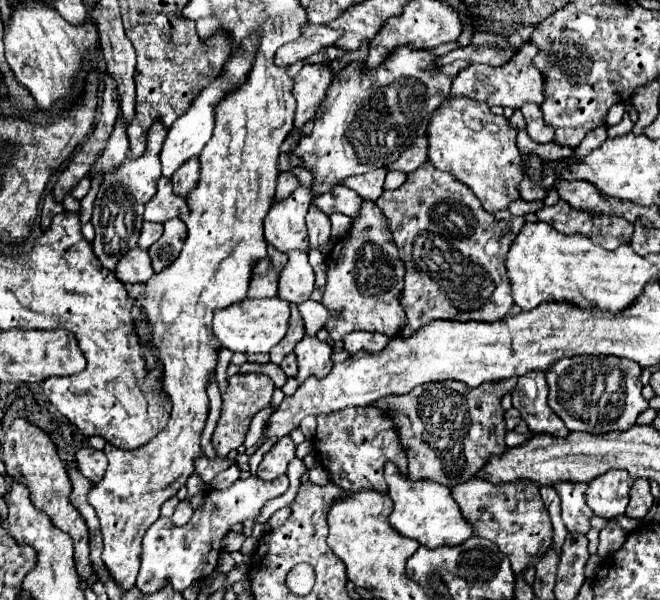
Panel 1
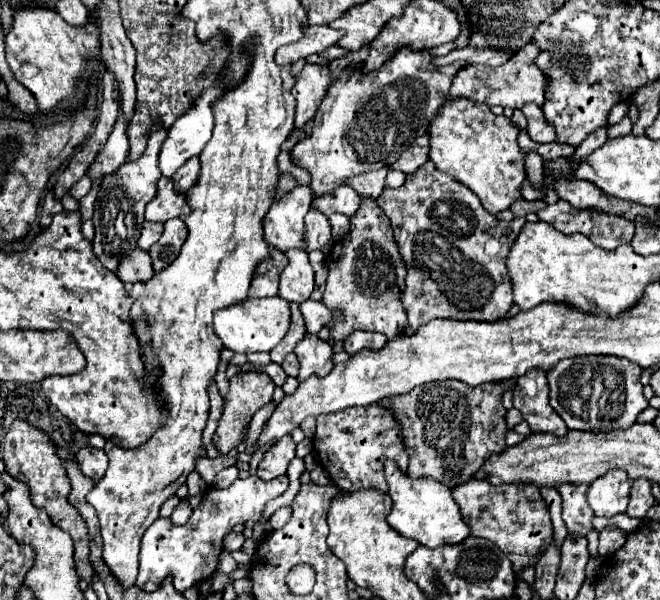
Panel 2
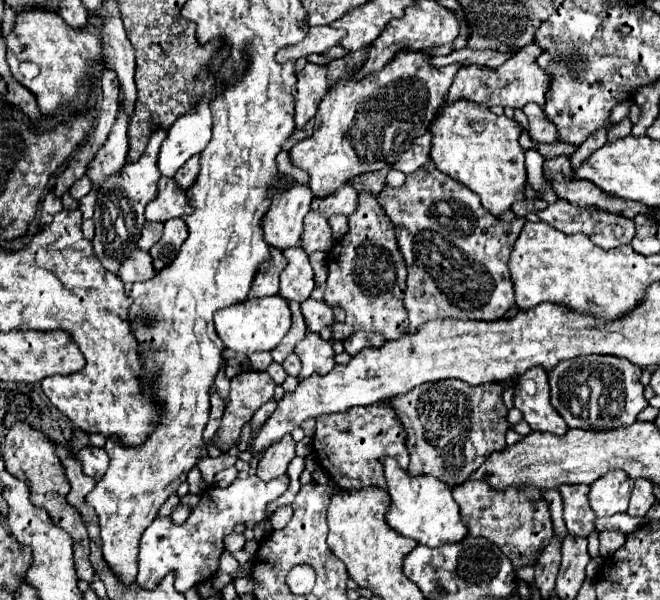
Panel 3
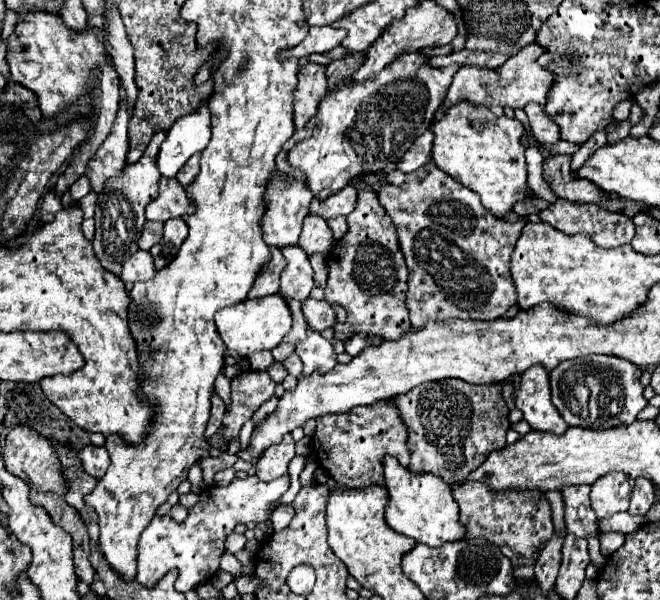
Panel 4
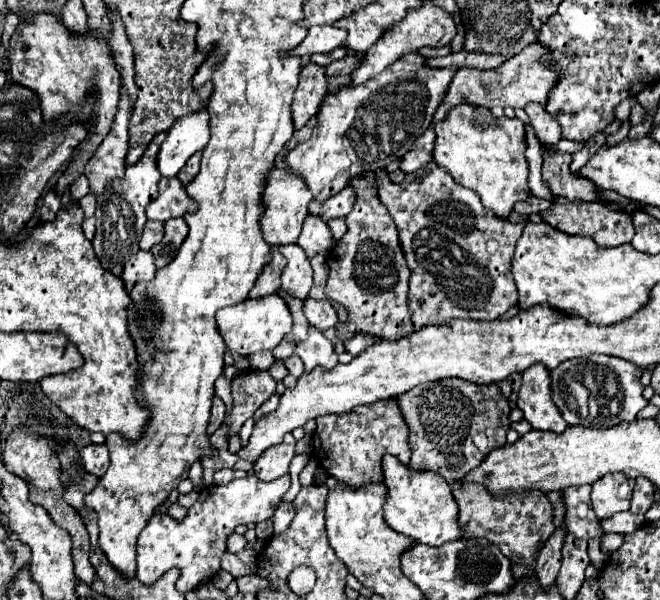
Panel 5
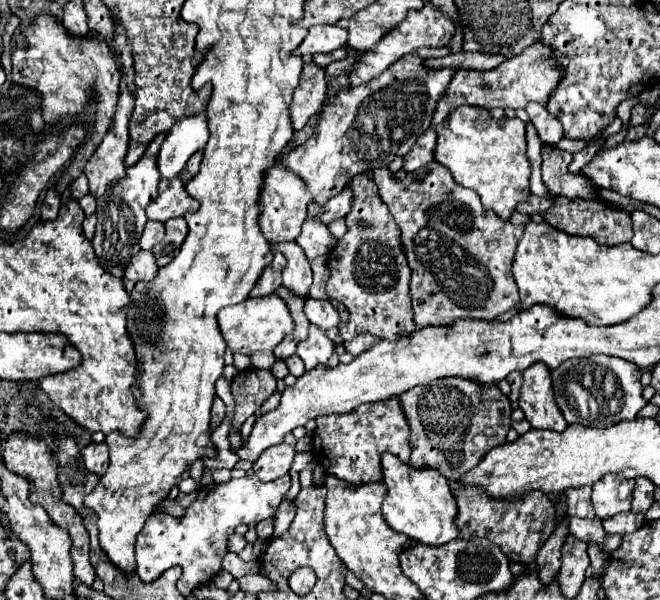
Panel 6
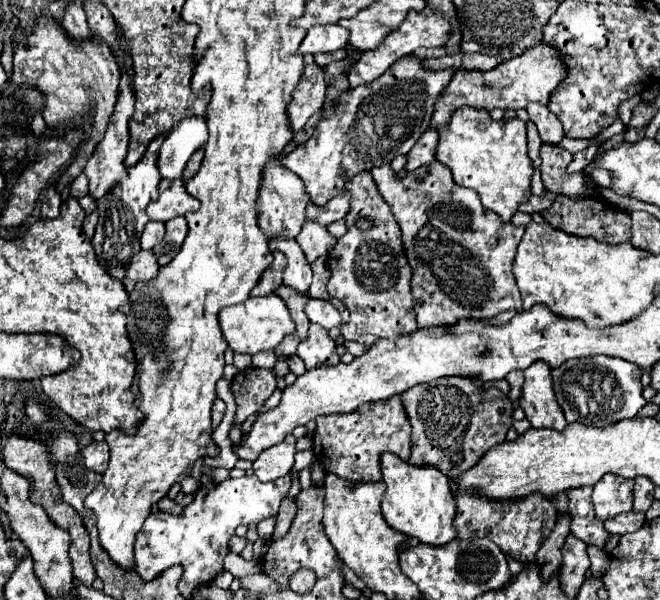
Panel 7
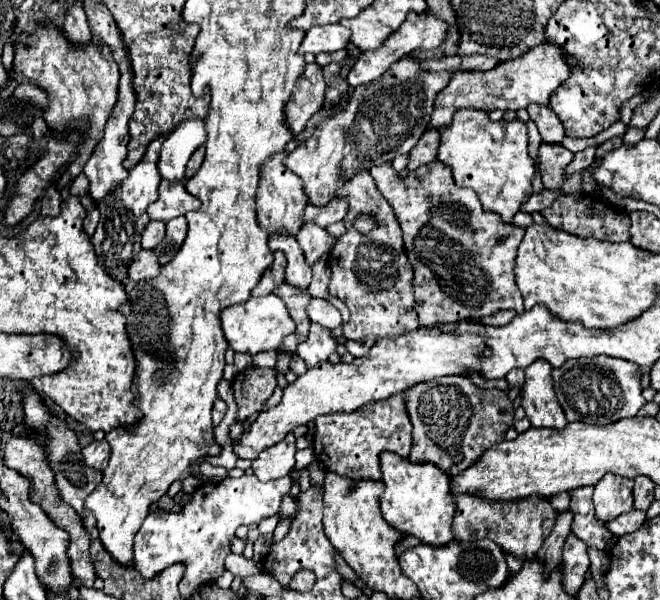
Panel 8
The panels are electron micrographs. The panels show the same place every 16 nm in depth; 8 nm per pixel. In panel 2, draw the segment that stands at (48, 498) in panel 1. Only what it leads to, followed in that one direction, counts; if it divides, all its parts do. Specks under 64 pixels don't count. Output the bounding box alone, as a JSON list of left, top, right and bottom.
[2,420,94,582]

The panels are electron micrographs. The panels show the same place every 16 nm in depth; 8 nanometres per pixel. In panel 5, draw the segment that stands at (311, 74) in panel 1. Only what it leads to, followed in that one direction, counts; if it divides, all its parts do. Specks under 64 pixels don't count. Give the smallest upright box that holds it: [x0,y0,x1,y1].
[292,62,326,130]

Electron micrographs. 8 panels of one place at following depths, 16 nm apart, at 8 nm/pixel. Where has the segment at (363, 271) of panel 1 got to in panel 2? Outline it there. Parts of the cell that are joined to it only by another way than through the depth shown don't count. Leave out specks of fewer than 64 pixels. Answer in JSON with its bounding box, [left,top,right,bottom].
[322,198,408,342]

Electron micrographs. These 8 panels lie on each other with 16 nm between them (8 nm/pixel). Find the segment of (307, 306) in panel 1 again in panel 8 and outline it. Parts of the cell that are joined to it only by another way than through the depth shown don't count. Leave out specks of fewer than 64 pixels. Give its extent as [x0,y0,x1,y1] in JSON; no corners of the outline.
[306,298,342,328]

